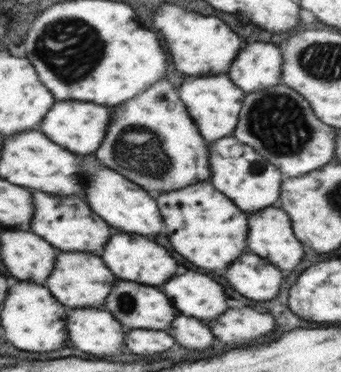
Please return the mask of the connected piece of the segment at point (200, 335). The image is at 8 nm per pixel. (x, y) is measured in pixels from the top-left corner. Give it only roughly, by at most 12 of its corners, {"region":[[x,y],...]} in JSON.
{"region":[[179,315],[169,331],[179,345],[207,351],[213,335],[207,325]]}

